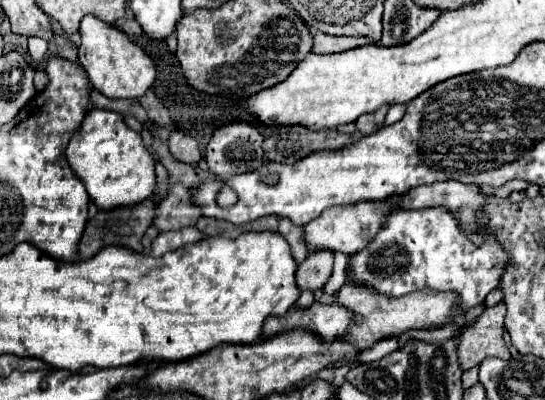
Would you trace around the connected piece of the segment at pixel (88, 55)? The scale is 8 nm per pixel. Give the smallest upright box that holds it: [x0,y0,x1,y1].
[79,16,157,100]

